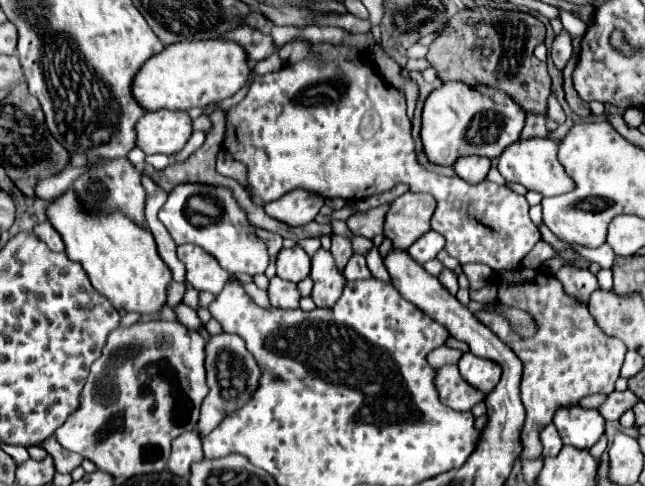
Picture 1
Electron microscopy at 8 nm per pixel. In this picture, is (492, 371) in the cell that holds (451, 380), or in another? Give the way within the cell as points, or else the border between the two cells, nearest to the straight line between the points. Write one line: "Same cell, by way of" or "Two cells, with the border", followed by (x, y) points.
Two cells, with the border (457, 364), (460, 376), (470, 386), (477, 388), (477, 391), (483, 392), (485, 395)

